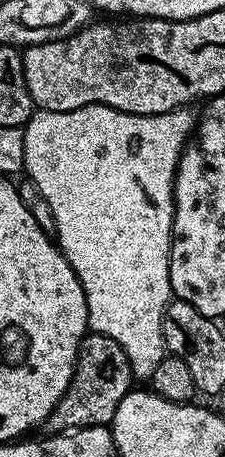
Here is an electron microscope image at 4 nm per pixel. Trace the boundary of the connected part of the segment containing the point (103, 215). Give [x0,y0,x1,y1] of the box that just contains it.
[22,106,197,380]

